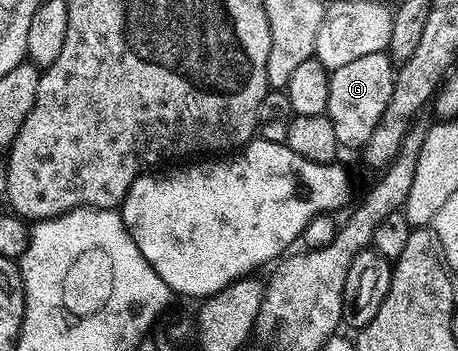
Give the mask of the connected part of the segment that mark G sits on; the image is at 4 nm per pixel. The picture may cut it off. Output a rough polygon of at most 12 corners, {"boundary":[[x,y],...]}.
{"boundary":[[387,52],[330,73],[326,116],[359,150],[390,103]]}

